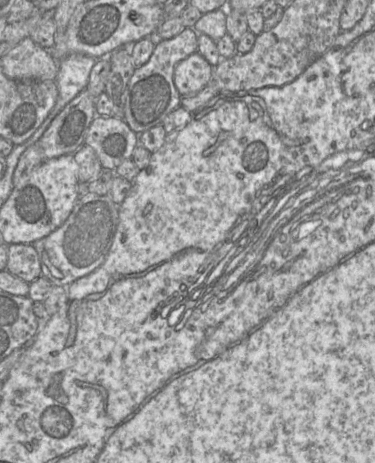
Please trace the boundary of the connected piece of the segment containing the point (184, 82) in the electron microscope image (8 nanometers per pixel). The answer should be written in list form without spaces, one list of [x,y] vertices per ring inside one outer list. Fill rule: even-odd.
[[[198,52],[180,61],[175,66],[173,75],[179,94],[187,96],[205,88],[212,80],[213,69],[214,67]]]

